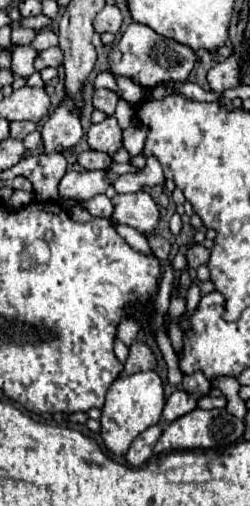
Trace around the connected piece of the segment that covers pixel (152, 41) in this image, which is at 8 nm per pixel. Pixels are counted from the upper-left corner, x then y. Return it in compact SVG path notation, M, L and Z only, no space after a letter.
M131 23L125 29L125 33L121 35L117 47L123 53L123 57L119 63L111 63L111 73L115 77L119 77L119 75L129 77L133 83L141 85L143 89L153 89L167 81L173 81L173 83L187 81L189 73L193 71L193 67L197 63L197 55L191 47L181 45L173 39L167 39L141 23Z

